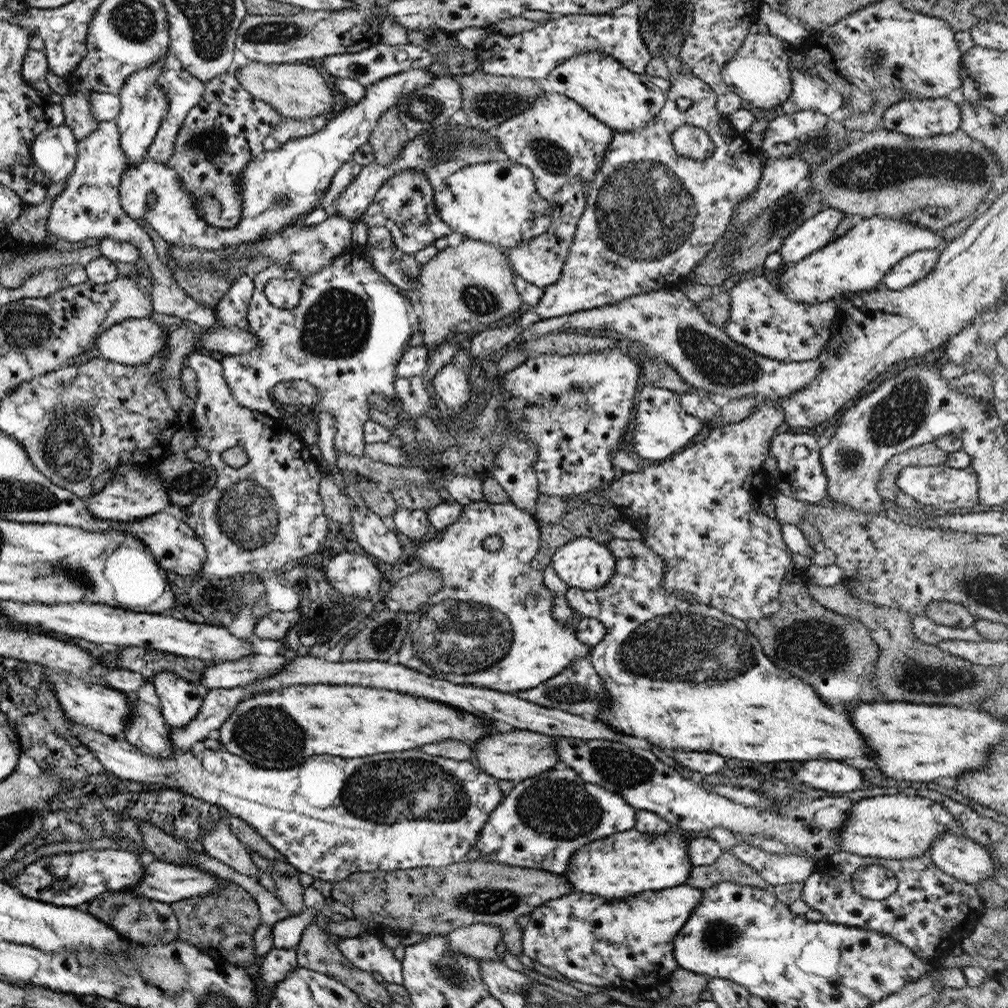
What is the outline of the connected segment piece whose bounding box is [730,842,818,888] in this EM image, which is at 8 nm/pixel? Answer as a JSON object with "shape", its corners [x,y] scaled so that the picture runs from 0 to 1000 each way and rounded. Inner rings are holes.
{"shape":[[[732,836],[725,841],[736,855],[743,857],[766,880],[799,874],[811,863],[811,856],[806,852],[794,848],[764,847],[746,836]]]}

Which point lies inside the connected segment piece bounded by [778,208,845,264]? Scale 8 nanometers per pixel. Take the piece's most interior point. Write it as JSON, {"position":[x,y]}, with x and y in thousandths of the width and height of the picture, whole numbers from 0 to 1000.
{"position":[810,230]}

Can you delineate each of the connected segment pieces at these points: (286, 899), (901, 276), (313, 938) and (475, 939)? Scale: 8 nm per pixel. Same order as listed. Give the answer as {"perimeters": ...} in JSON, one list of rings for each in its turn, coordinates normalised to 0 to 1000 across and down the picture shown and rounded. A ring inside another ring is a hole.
{"perimeters":[[[[269,853],[272,857],[269,870],[274,876],[274,889],[289,905],[288,909],[297,909],[302,903],[302,882],[298,875],[298,864],[282,853]]],[[[917,247],[898,254],[878,272],[874,285],[889,289],[905,284],[923,272],[933,253],[931,247]]],[[[310,915],[301,923],[300,931],[296,936],[294,943],[296,958],[321,965],[323,968],[337,973],[349,984],[359,986],[359,988],[362,988],[365,992],[379,994],[379,996],[388,996],[388,994],[390,994],[387,986],[381,979],[381,975],[373,973],[371,969],[369,969],[369,965],[352,959],[340,947],[340,944],[337,944],[337,941],[331,937],[326,926],[313,919],[313,916]]],[[[468,917],[449,923],[443,928],[444,940],[448,944],[460,945],[474,952],[493,953],[502,957],[501,952],[491,942],[494,935],[499,933],[499,923],[486,917]]]]}

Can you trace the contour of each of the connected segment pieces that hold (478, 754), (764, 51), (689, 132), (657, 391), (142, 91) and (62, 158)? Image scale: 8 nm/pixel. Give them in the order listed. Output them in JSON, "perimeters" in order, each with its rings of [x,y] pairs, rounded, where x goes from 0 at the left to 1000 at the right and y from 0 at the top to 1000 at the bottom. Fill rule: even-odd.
{"perimeters":[[[[514,722],[502,727],[482,729],[469,742],[469,752],[476,765],[490,771],[494,776],[516,776],[556,761],[551,736],[547,730]]],[[[764,31],[758,34],[742,33],[727,59],[716,66],[717,80],[736,99],[752,107],[768,107],[770,104],[775,104],[786,91],[784,49],[779,48],[778,42],[783,44]]],[[[690,126],[672,127],[667,132],[666,140],[675,156],[690,160],[704,158],[709,146],[703,133],[698,128]]],[[[640,381],[633,391],[635,392],[631,393],[633,401],[631,424],[627,433],[628,440],[625,442],[629,450],[633,451],[633,456],[646,458],[665,455],[679,446],[688,433],[701,426],[697,418],[677,405],[673,390]]],[[[161,57],[148,66],[132,71],[118,91],[120,110],[115,121],[120,133],[120,146],[125,152],[125,169],[137,165],[147,157],[146,147],[151,143],[159,122],[166,112],[168,97],[158,84],[156,76],[165,68],[165,57]]],[[[60,124],[50,126],[37,133],[30,144],[30,157],[42,173],[46,173],[46,177],[50,178],[50,183],[58,183],[65,181],[69,177],[71,171],[75,167],[76,147],[78,139],[73,135],[67,124]]]]}

